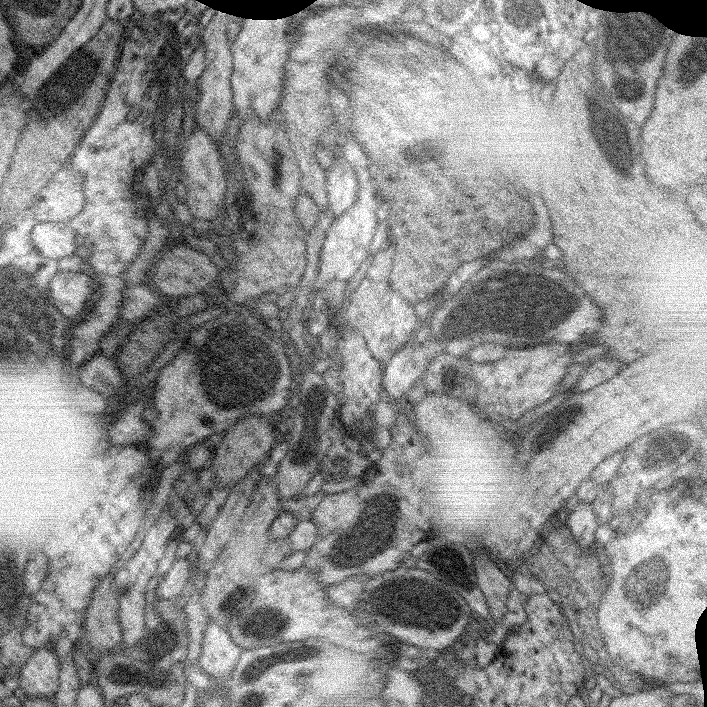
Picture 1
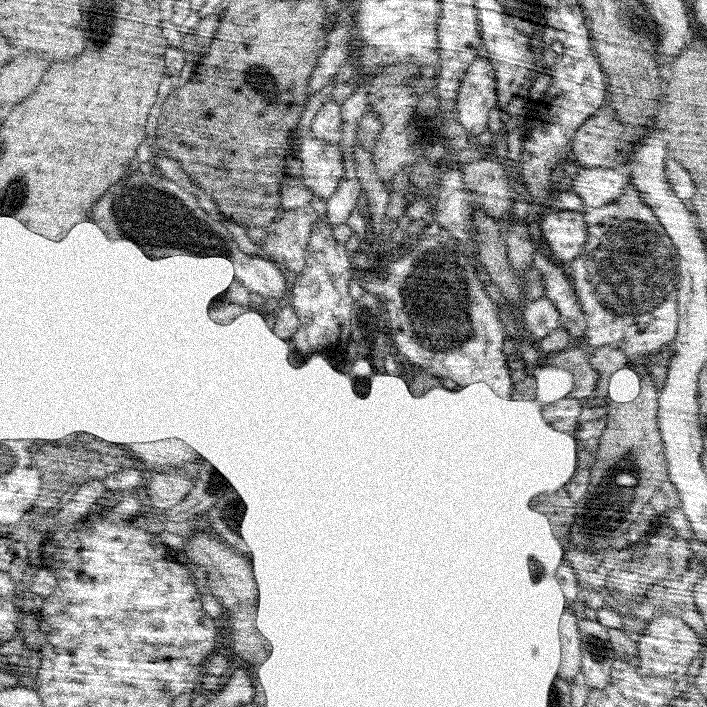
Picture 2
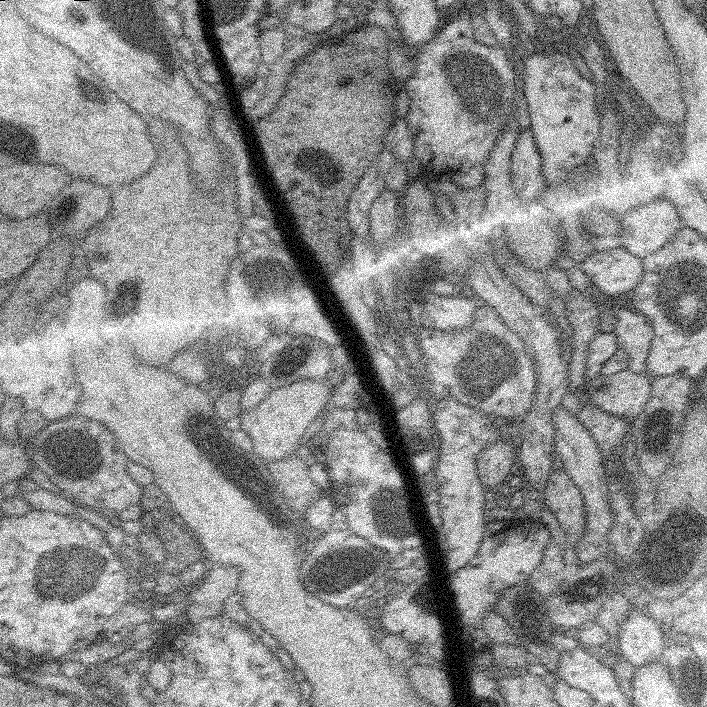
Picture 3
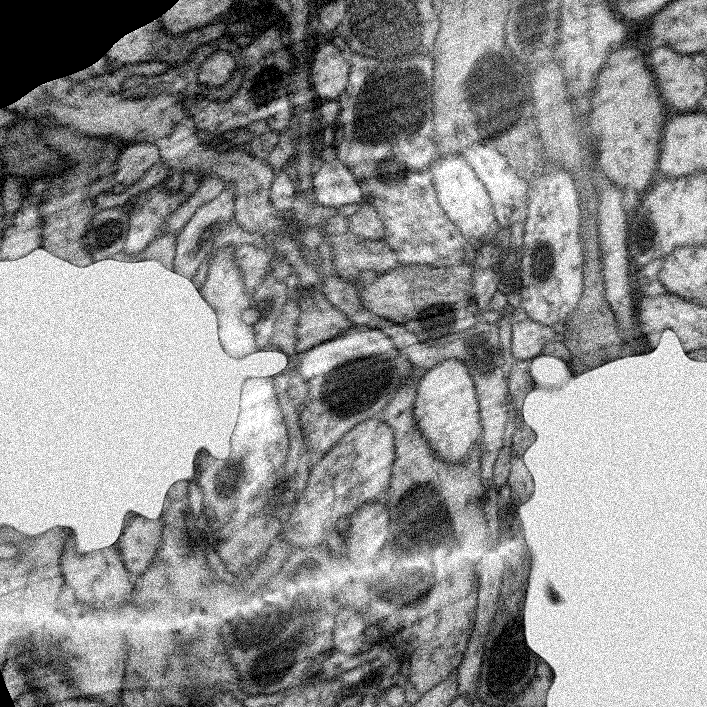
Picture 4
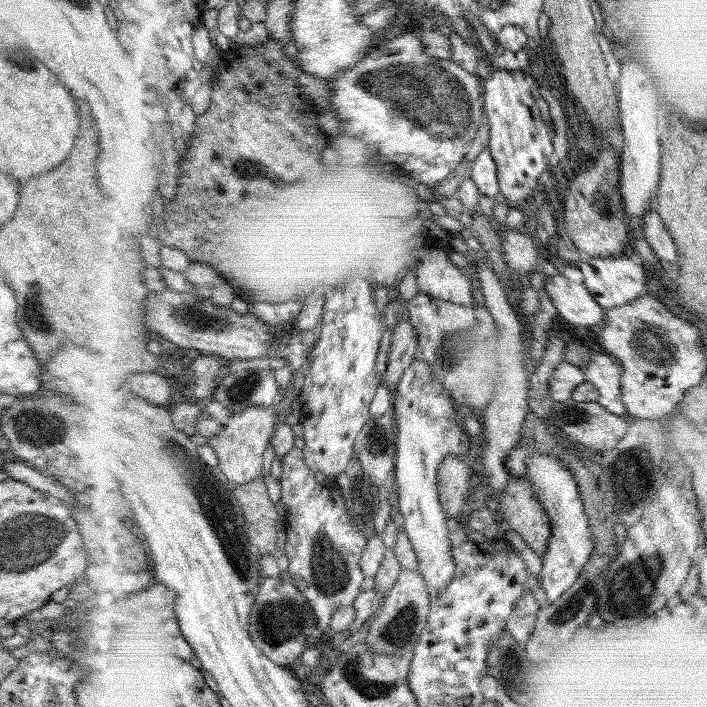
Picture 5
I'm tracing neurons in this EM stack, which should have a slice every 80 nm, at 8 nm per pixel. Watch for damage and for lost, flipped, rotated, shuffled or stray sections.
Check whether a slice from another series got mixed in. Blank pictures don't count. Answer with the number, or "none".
4

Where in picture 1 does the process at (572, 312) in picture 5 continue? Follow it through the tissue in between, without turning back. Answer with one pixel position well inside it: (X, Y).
(69, 291)

